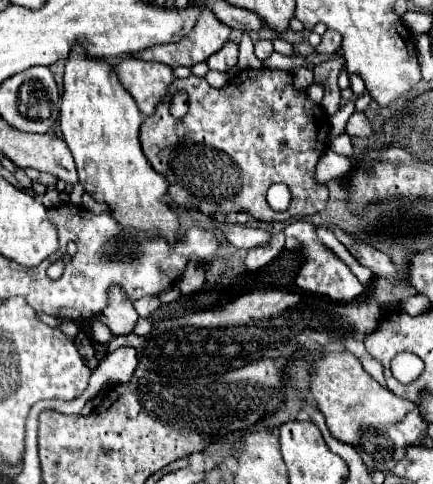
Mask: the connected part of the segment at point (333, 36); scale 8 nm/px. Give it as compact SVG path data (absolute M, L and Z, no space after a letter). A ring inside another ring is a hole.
M327 29L325 35L321 37L319 47L315 51L319 55L331 55L331 53L335 53L339 49L339 45L341 45L341 35L337 31L333 31L333 29Z

